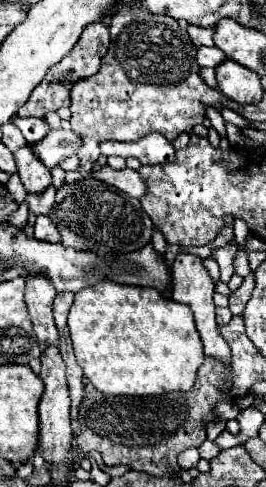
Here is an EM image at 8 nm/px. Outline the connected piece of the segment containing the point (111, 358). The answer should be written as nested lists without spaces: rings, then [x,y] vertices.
[[[100,281],[76,293],[68,313],[68,329],[74,343],[76,361],[84,369],[90,383],[106,395],[162,395],[170,391],[188,391],[200,365],[204,363],[202,341],[196,333],[194,317],[188,305],[164,299],[152,287],[134,287],[122,283]]]

